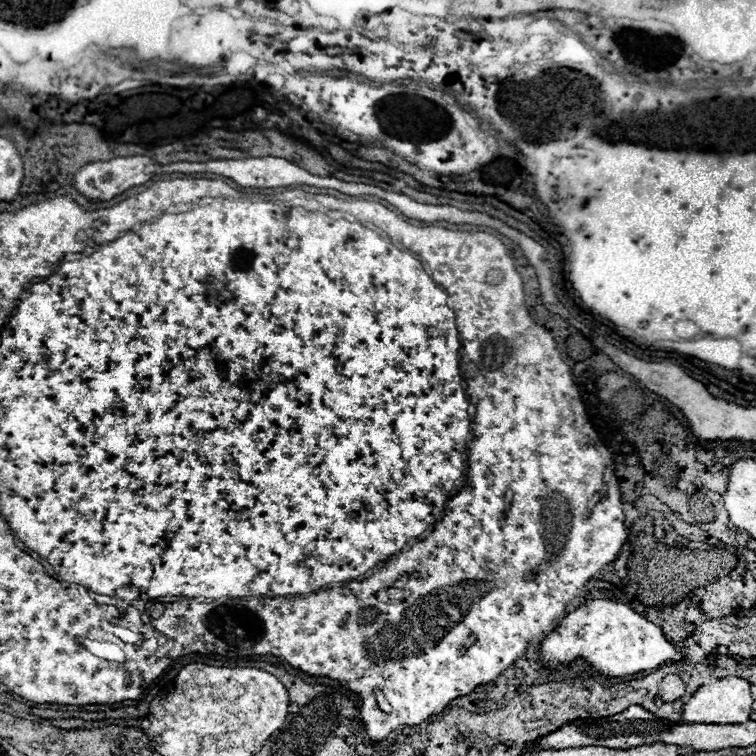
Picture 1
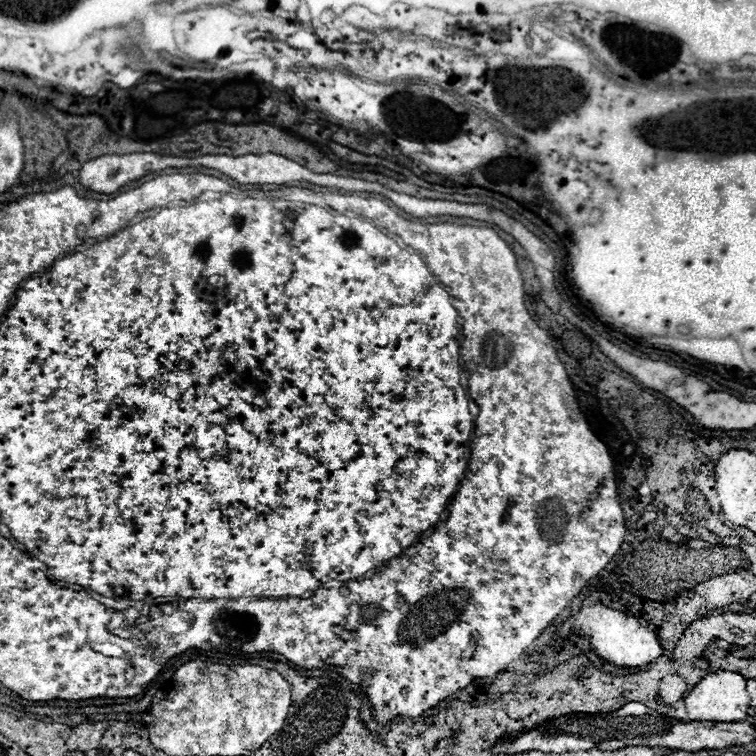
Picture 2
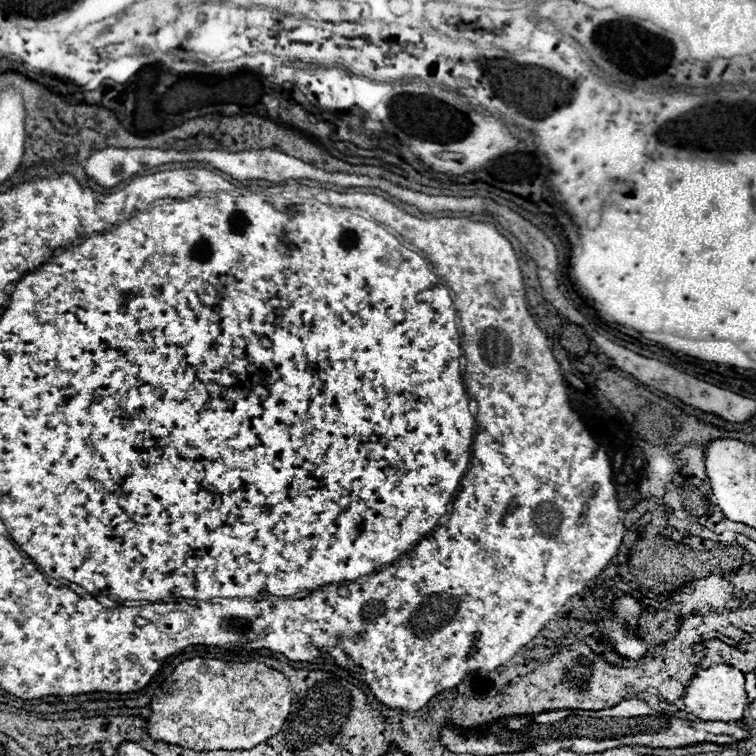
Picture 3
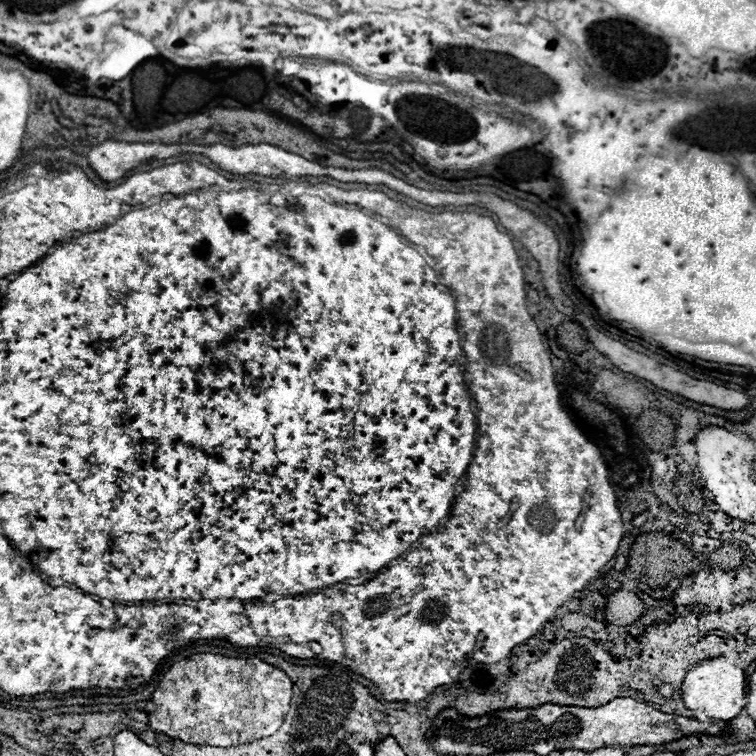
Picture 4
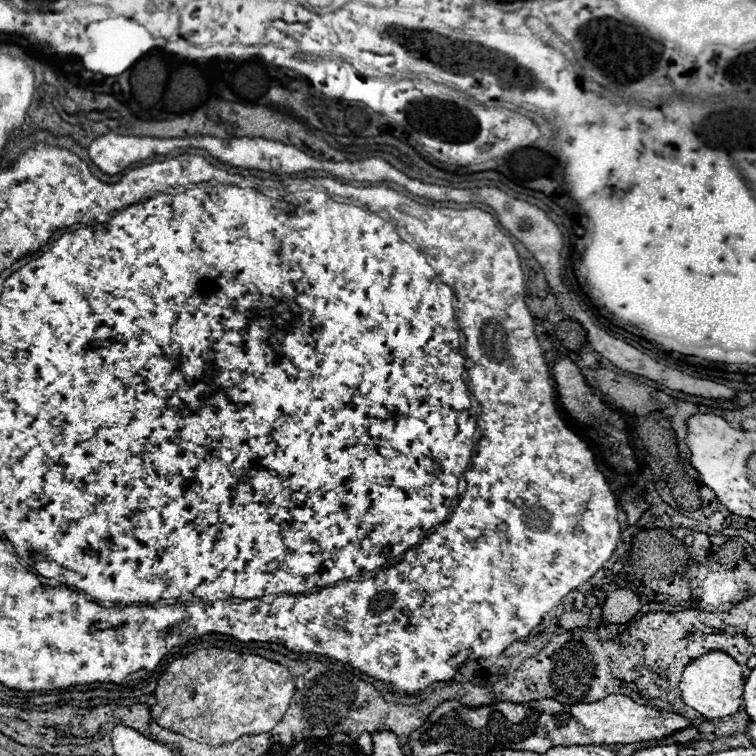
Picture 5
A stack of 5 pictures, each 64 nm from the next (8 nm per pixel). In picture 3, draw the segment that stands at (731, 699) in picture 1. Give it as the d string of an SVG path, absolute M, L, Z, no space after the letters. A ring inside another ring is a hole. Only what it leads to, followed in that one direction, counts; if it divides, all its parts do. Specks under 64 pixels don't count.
M716 664L708 670L700 670L686 688L684 704L686 704L686 712L694 714L698 720L710 720L710 722L742 720L744 710L748 708L748 694L744 690L744 672L728 664Z

